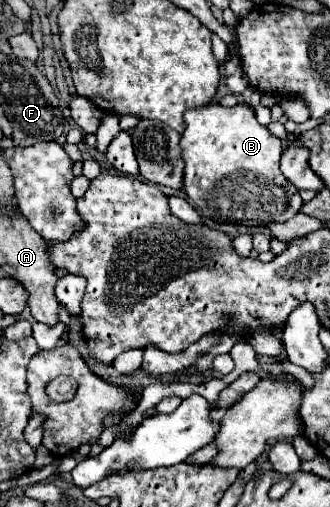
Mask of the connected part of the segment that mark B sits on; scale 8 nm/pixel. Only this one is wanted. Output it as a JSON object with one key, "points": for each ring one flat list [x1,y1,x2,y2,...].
{"points":[[221,104,191,108,185,112,185,124,187,128,181,134,181,150,185,160,185,194,205,218,213,222,243,226,267,226,271,222,287,222,299,212,303,204,299,190,279,170,283,144,269,132,267,126,257,122,249,104,237,104,233,108,223,108]]}

